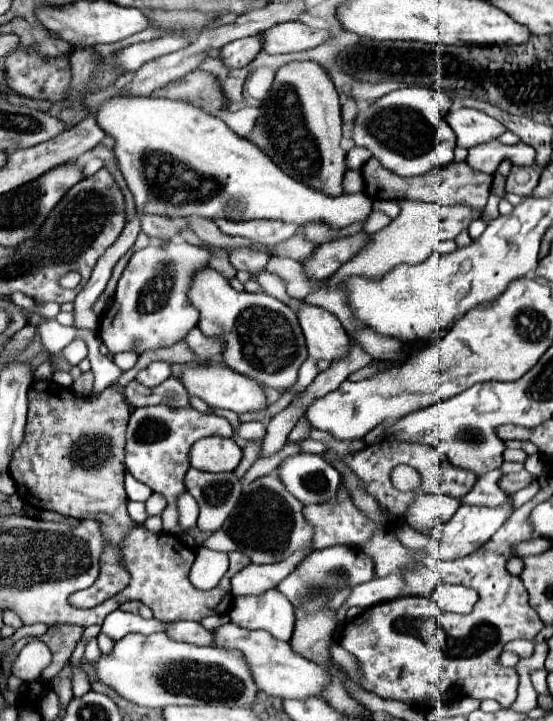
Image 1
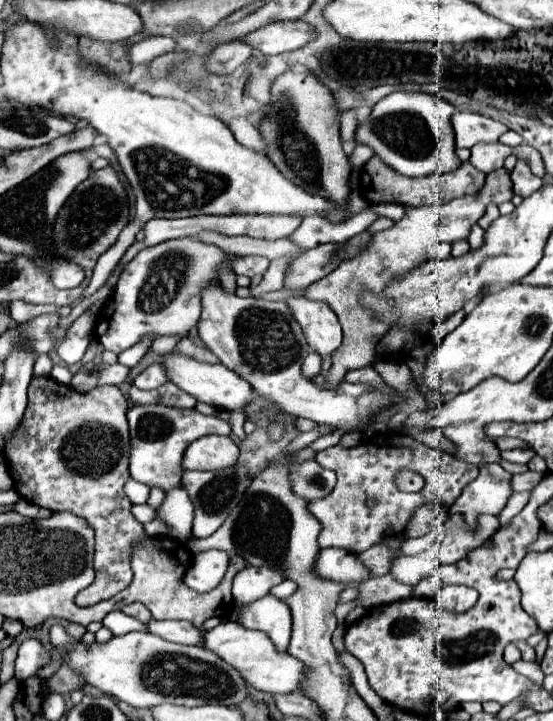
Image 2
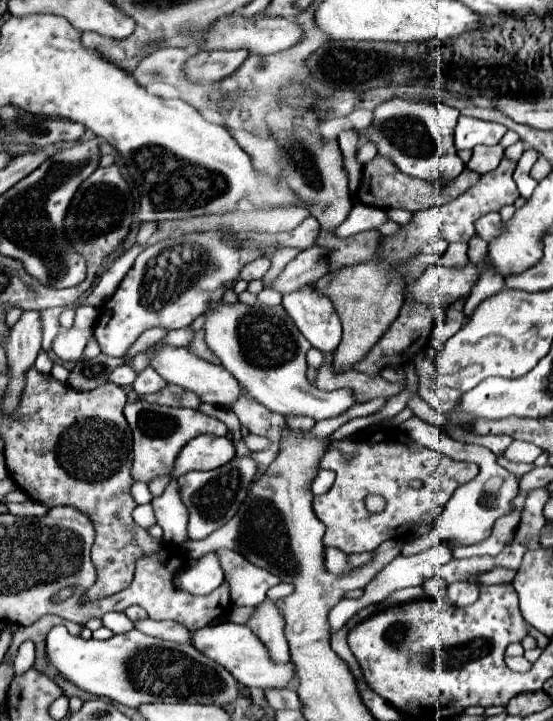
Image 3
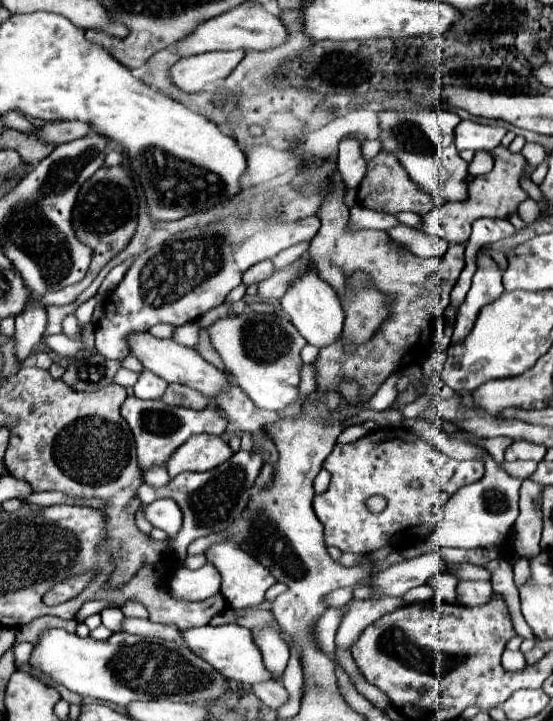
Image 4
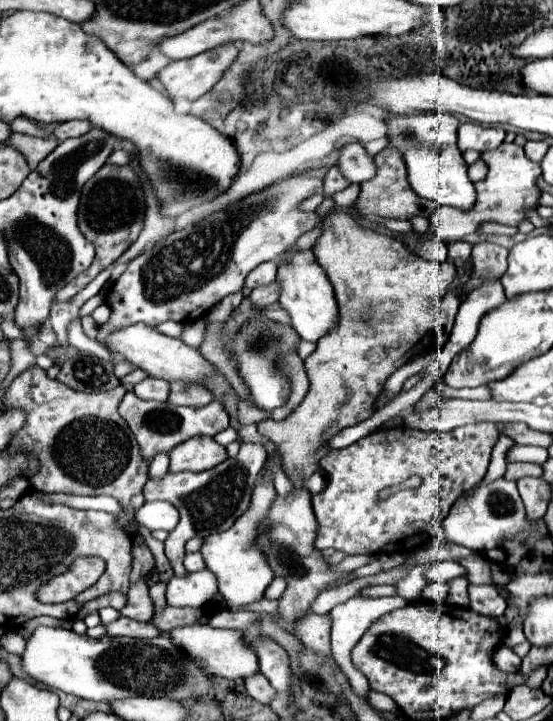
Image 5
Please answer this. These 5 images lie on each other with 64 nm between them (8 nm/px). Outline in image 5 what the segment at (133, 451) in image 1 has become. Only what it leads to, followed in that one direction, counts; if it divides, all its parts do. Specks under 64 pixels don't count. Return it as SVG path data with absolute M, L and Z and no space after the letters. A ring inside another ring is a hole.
M128 392L124 396L124 400L120 402L118 412L128 422L130 430L134 432L142 458L146 462L150 462L160 452L170 452L174 446L178 446L180 442L184 442L192 436L202 436L202 434L216 436L218 432L222 432L230 426L228 414L220 402L210 402L204 408L190 408L190 406L174 406L168 402L146 402L146 400L136 398L134 392Z

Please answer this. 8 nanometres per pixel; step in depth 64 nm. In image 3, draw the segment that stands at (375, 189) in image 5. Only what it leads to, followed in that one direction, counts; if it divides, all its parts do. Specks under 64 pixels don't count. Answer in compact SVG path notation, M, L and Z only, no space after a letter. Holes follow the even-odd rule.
M376 156L370 162L364 164L364 172L362 172L362 182L358 188L358 200L362 204L368 206L376 206L376 208L404 208L408 212L416 212L416 210L424 210L424 208L432 208L438 204L446 204L454 198L458 198L460 194L464 194L470 186L474 186L480 180L480 174L472 172L468 166L462 170L462 174L452 180L450 184L442 184L442 182L430 182L430 180L420 180L420 178L412 178L402 174L388 158L384 156Z

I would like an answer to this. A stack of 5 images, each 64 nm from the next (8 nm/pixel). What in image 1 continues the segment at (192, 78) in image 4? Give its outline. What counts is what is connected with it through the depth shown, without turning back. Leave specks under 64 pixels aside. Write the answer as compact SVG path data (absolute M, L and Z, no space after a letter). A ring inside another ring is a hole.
M262 34L234 40L220 50L222 60L232 68L242 68L242 66L250 64L256 58L256 54L262 50L262 44L264 44Z

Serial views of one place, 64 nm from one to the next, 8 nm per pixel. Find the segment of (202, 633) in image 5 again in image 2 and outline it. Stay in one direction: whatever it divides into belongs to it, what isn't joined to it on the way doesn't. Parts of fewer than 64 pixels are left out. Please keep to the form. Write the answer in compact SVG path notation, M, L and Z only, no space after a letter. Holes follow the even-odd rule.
M224 622L204 632L204 646L220 654L220 658L224 658L226 662L236 664L240 674L244 674L244 678L248 678L248 684L252 684L256 690L270 694L292 694L302 690L302 682L306 678L306 666L292 654L276 650L268 634L262 634L258 630L248 630L238 622Z

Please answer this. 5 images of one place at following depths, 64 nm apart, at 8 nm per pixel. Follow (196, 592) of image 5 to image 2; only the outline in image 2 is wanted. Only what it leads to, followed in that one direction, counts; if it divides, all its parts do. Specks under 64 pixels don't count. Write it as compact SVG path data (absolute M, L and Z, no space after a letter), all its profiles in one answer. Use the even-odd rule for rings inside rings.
M220 550L200 552L194 556L194 560L184 576L184 582L196 592L214 590L220 584L222 576L226 574L228 560L230 560L230 556Z

